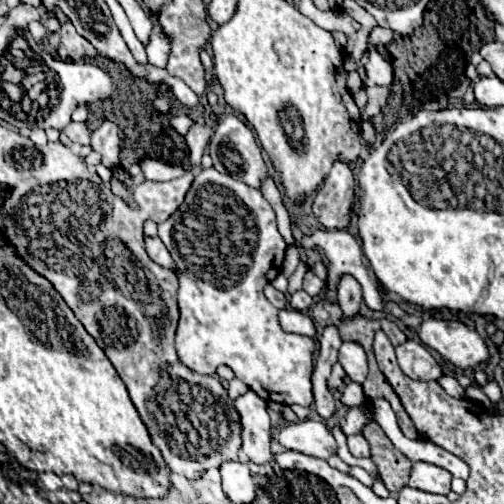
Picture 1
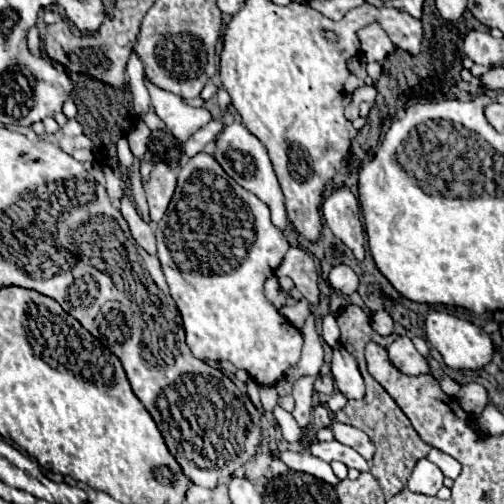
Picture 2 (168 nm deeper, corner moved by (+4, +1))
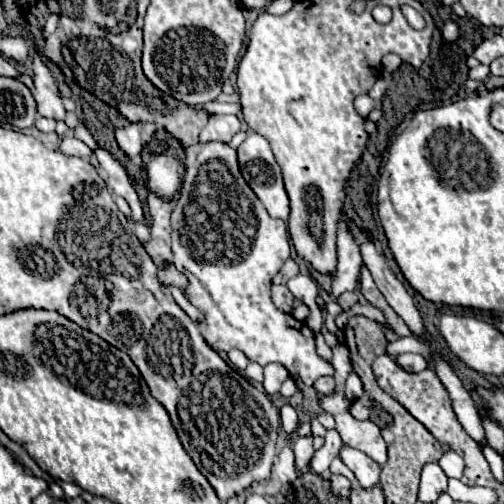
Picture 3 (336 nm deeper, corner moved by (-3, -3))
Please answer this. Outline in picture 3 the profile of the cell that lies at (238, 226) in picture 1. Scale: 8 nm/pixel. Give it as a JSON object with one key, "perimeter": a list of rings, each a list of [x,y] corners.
{"perimeter":[[[208,142],[208,144],[204,144],[204,146],[200,148],[200,152],[198,152],[198,156],[196,156],[196,162],[194,162],[194,164],[188,164],[186,170],[184,170],[182,188],[180,188],[180,194],[178,194],[178,198],[176,198],[176,206],[174,206],[174,210],[172,210],[170,226],[172,226],[172,262],[174,262],[174,266],[176,266],[176,270],[180,270],[180,272],[188,278],[188,286],[186,286],[186,290],[184,290],[184,296],[186,296],[186,298],[190,300],[190,304],[196,306],[196,308],[202,312],[202,316],[204,316],[204,320],[198,322],[196,326],[198,326],[200,334],[204,336],[204,340],[208,342],[208,346],[212,346],[212,348],[218,350],[218,352],[220,352],[220,350],[228,352],[228,350],[232,350],[232,348],[238,348],[238,350],[242,350],[242,352],[246,354],[246,358],[248,358],[250,362],[256,362],[256,364],[260,364],[260,366],[266,366],[266,364],[272,364],[272,362],[274,362],[274,364],[282,364],[288,372],[298,372],[306,386],[312,386],[320,376],[326,376],[326,374],[332,376],[332,374],[334,374],[334,372],[332,372],[332,364],[326,364],[326,362],[316,354],[312,330],[310,330],[304,322],[296,320],[294,316],[290,316],[290,314],[286,314],[286,312],[280,312],[280,310],[272,304],[272,300],[270,300],[272,278],[278,274],[278,270],[282,268],[282,264],[290,258],[290,238],[288,238],[288,234],[286,234],[286,224],[284,224],[282,220],[272,218],[272,216],[268,214],[268,210],[264,208],[264,204],[256,198],[256,194],[252,192],[252,188],[244,182],[244,178],[242,178],[242,174],[240,174],[240,168],[238,168],[238,162],[236,162],[236,150],[234,150],[234,148],[230,148],[228,144],[222,144],[222,142]]]}

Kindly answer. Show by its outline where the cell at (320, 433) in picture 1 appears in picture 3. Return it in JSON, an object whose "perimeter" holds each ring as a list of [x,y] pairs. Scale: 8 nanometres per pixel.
{"perimeter":[[[342,446],[340,460],[356,474],[358,484],[362,488],[370,488],[378,482],[380,466],[372,458],[368,458],[364,452],[360,452],[356,448],[350,448],[350,446]]]}

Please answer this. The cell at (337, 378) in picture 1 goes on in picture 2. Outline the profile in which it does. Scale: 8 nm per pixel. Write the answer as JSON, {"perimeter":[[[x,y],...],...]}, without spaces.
{"perimeter":[[[317,376],[317,380],[315,380],[315,390],[317,390],[319,394],[333,394],[333,390],[335,390],[333,378],[331,378],[331,376]]]}

